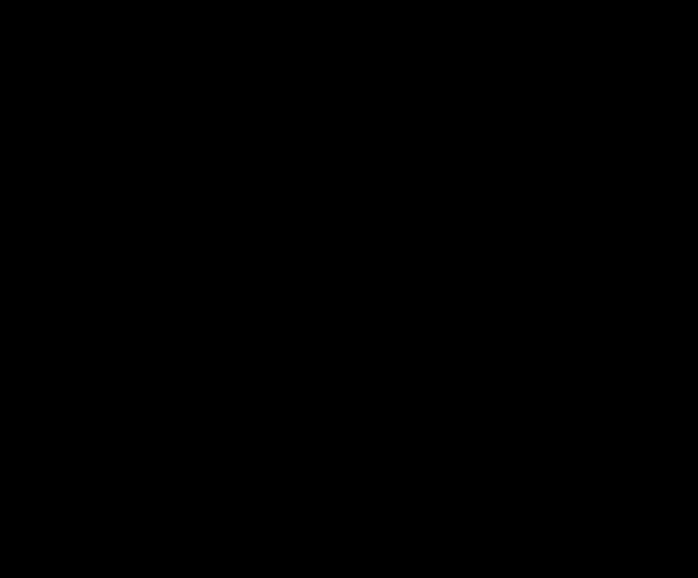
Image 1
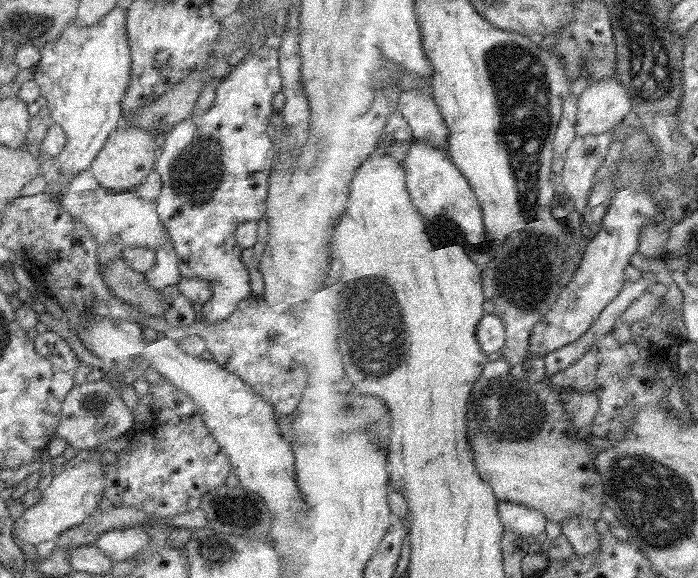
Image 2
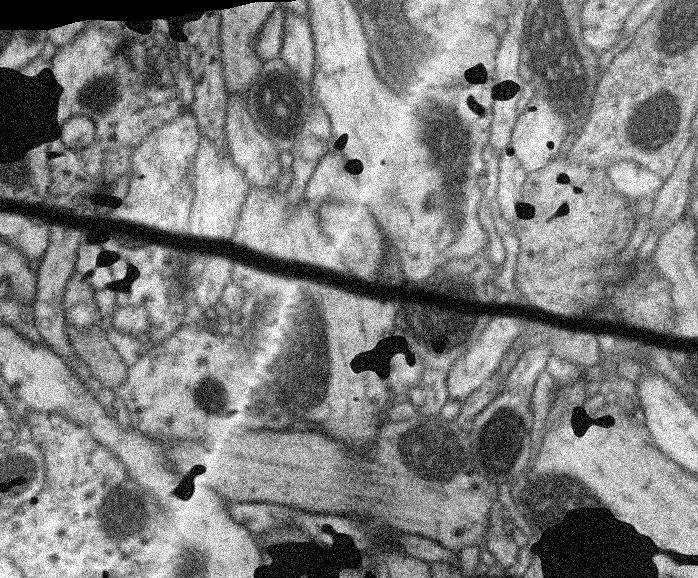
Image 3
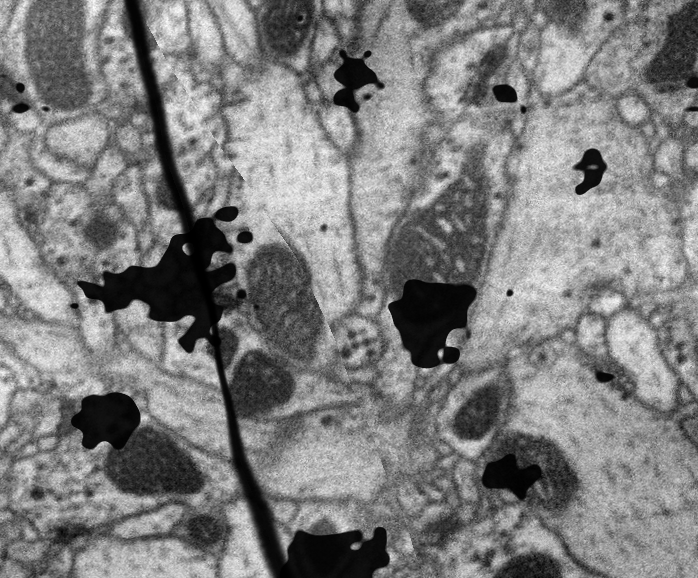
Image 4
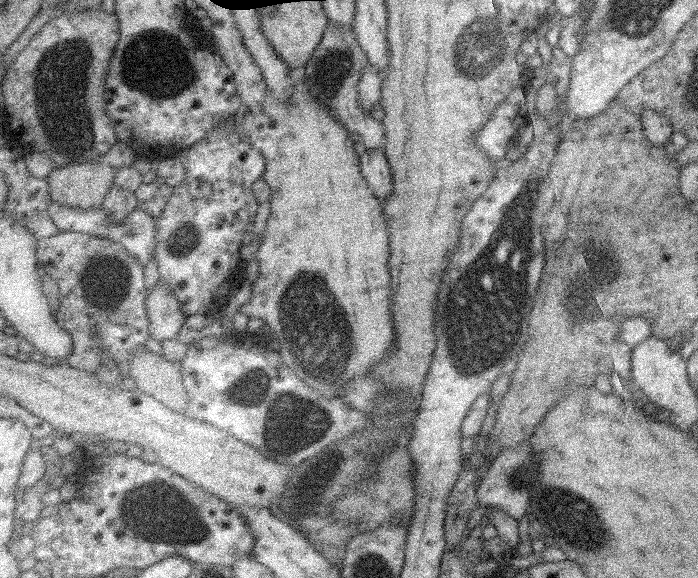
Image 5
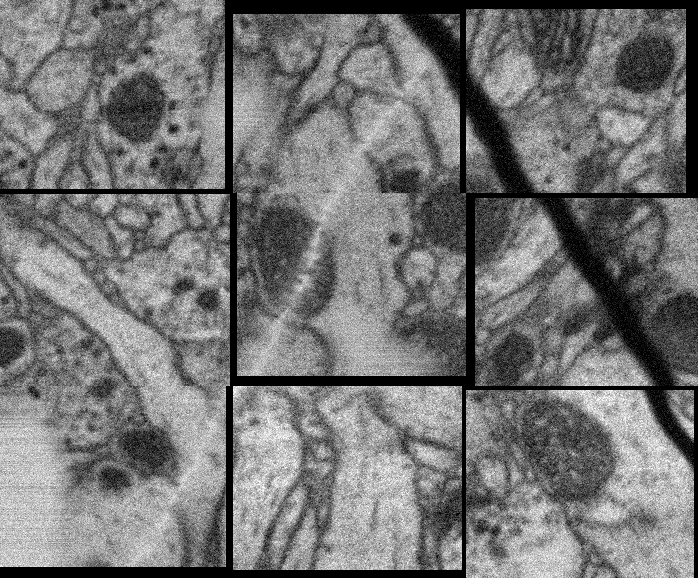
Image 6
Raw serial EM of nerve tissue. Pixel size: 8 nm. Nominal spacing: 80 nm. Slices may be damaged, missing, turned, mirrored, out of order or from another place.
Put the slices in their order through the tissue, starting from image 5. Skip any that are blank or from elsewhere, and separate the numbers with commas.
5, 4, 3, 6, 2

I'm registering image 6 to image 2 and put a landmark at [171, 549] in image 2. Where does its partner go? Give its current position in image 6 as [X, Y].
[76, 480]

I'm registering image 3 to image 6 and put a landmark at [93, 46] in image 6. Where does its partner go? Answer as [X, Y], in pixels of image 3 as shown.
[74, 200]

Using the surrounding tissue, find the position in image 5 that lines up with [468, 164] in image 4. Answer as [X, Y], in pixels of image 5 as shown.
[508, 223]

